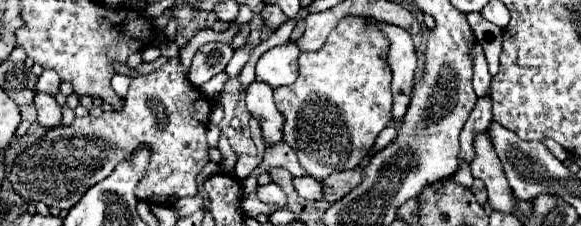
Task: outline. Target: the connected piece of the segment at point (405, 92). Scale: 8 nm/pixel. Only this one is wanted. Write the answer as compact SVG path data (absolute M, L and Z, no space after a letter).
M377 22L379 28L387 34L391 40L391 50L389 50L389 64L393 68L393 118L399 120L405 116L411 92L413 92L413 78L415 78L415 68L417 68L417 56L415 56L415 44L409 32L403 28L395 28L389 24Z

